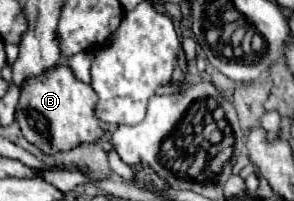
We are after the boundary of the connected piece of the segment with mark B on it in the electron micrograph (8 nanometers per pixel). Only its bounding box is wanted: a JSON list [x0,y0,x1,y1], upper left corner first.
[16,64,100,154]

